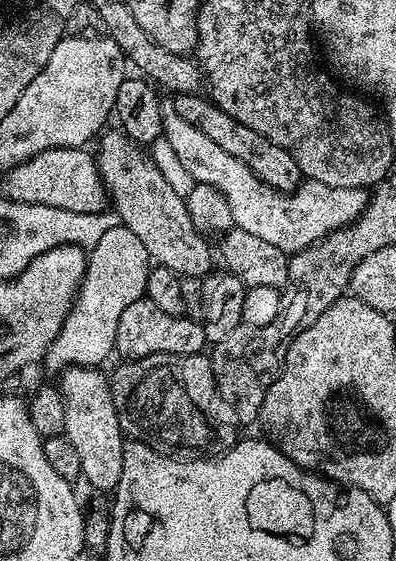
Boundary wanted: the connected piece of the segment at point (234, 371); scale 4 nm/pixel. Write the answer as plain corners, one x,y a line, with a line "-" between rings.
282,323
269,326
249,326
239,324
229,338
221,338
209,352
215,391
228,409
235,411
234,419
240,425
256,423
259,411
265,402
269,386
279,377
283,370
283,359
287,357
289,336
283,333

